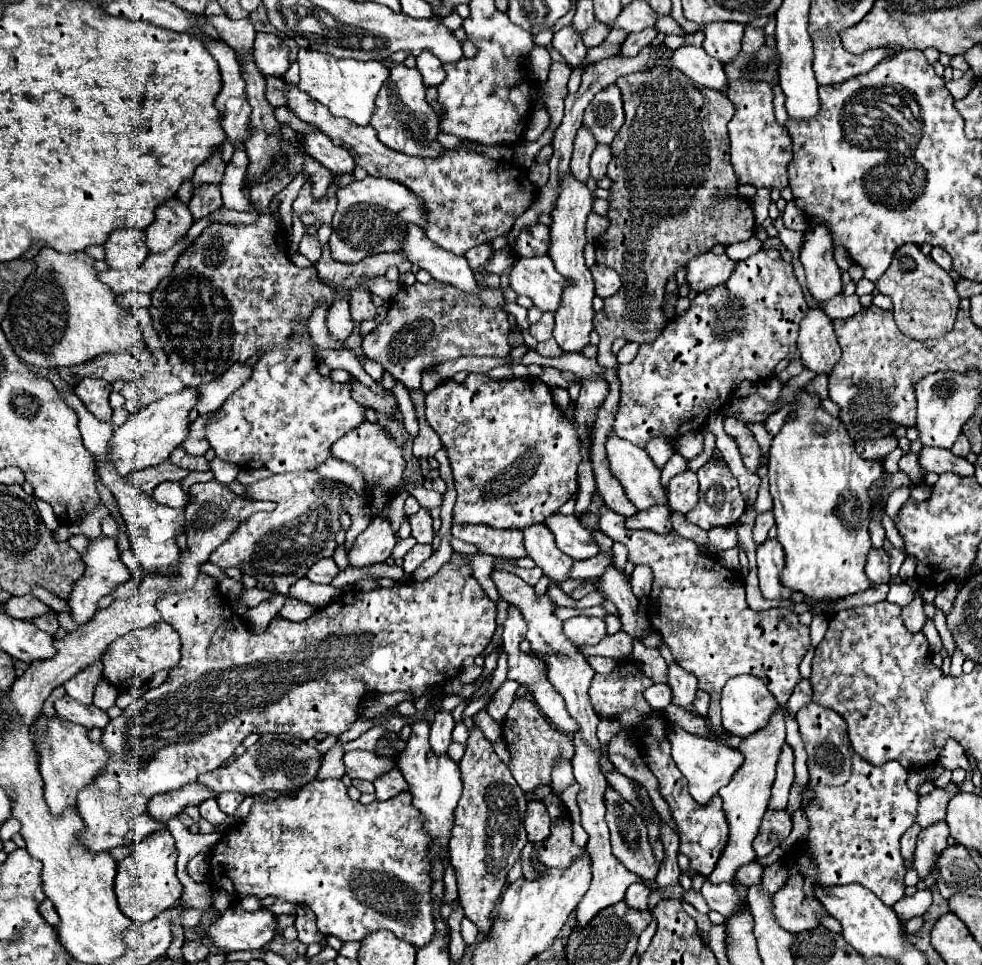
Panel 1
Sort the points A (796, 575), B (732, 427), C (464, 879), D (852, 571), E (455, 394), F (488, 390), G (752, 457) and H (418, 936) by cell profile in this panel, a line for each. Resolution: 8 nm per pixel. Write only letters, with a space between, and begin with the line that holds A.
A D
B G
C
E F
H

